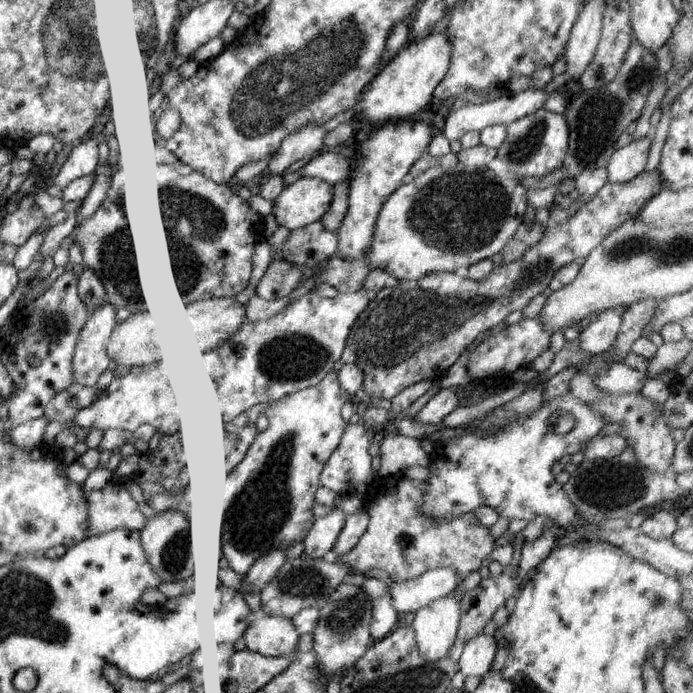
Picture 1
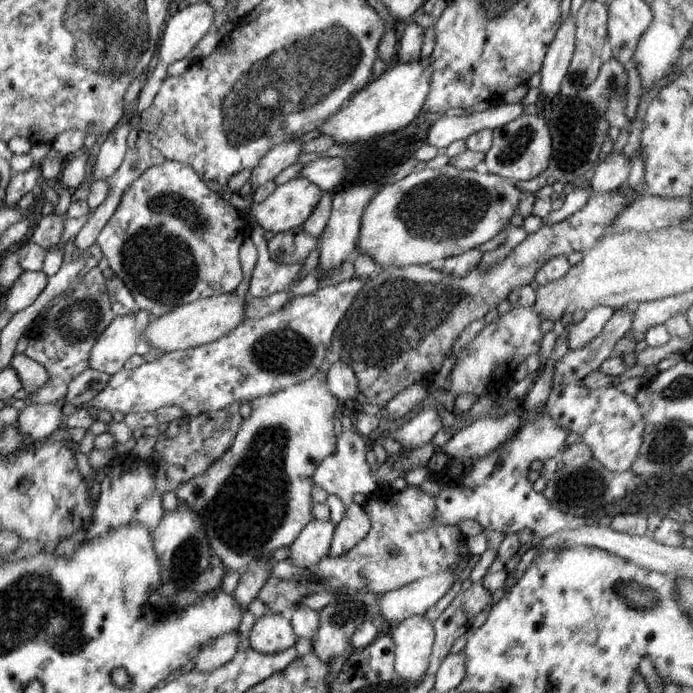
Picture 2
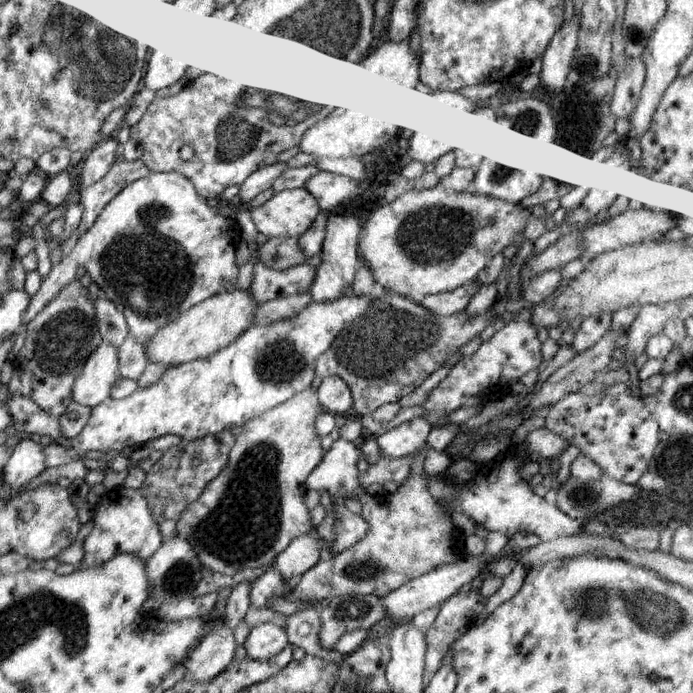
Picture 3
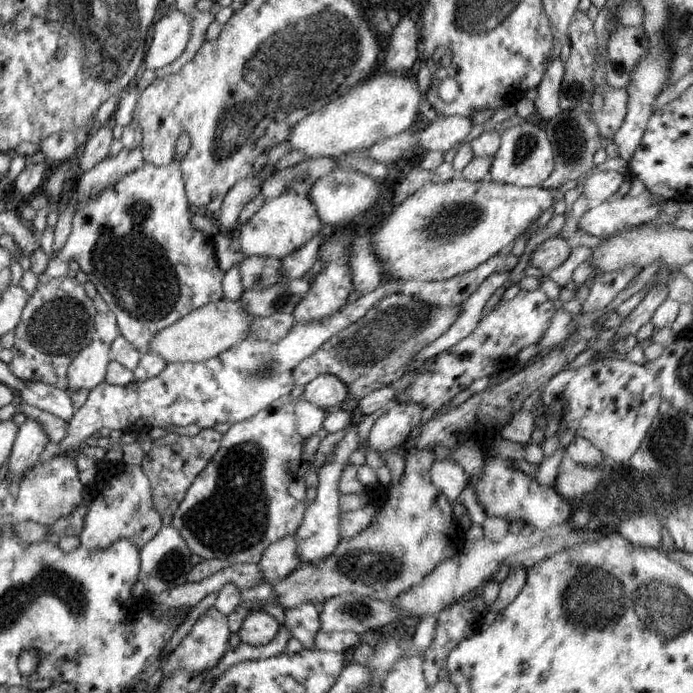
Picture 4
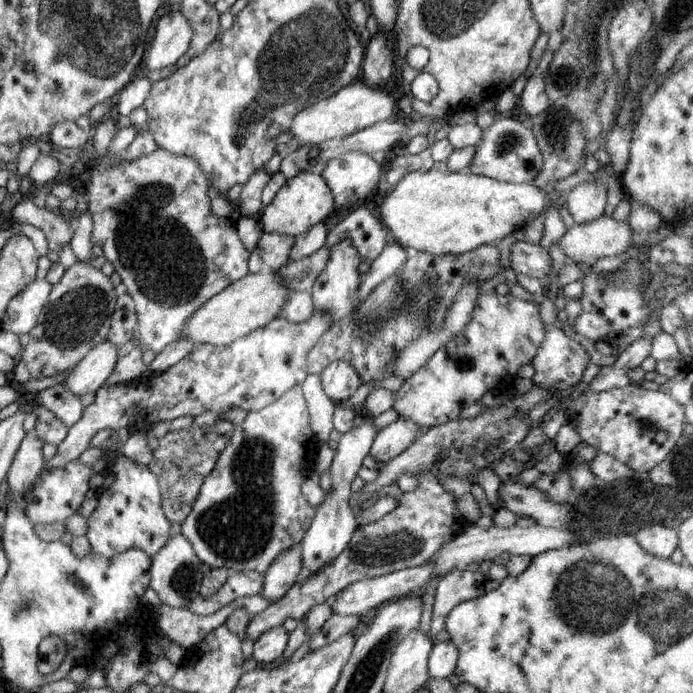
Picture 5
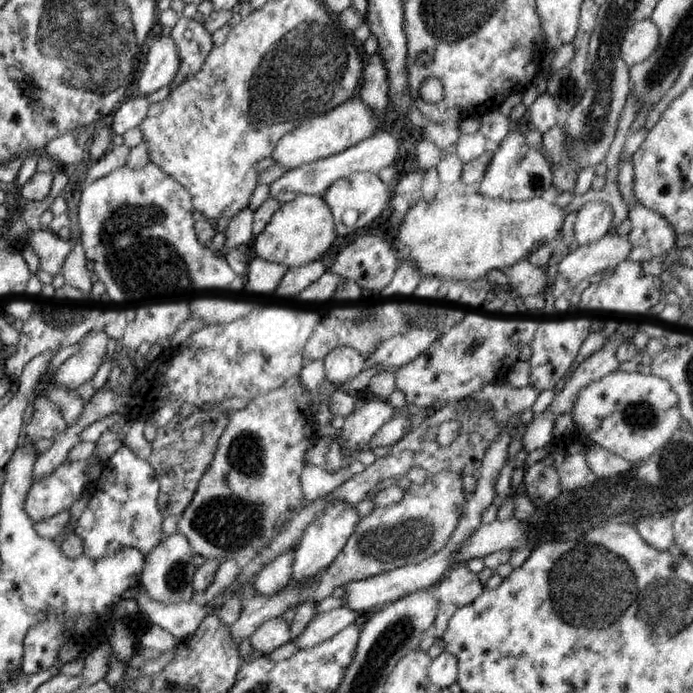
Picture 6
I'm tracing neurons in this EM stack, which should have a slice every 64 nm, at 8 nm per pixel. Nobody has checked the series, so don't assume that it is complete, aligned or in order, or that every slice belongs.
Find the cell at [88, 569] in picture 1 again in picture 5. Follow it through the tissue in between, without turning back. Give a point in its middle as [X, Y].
[93, 604]

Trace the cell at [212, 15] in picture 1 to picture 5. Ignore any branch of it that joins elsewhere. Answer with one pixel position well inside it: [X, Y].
[170, 44]

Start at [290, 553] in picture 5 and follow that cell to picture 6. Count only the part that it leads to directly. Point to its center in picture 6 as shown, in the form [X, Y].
[275, 576]

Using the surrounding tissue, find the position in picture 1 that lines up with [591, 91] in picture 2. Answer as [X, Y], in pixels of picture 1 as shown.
[613, 88]

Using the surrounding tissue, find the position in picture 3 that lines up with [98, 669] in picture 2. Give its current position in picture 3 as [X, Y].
[97, 676]

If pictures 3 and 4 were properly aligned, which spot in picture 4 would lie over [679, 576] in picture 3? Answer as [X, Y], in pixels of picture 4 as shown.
[680, 566]

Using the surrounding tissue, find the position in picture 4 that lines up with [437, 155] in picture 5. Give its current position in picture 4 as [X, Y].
[457, 167]

